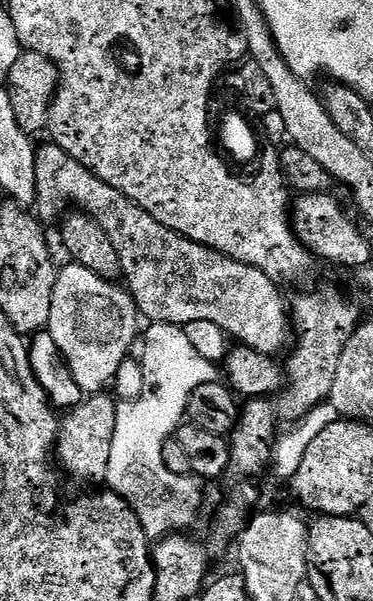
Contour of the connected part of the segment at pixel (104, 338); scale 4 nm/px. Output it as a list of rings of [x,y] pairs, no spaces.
[[[68,262],[65,268],[61,267],[57,271],[50,302],[50,322],[46,330],[54,338],[54,346],[58,346],[58,350],[64,355],[70,374],[74,374],[74,382],[78,382],[84,393],[95,394],[109,387],[107,384],[119,374],[132,343],[135,340],[137,343],[140,324],[142,328],[142,317],[136,311],[136,299],[127,287],[121,286],[115,280],[102,278],[94,274],[94,270],[86,270],[86,266],[75,262]]]

